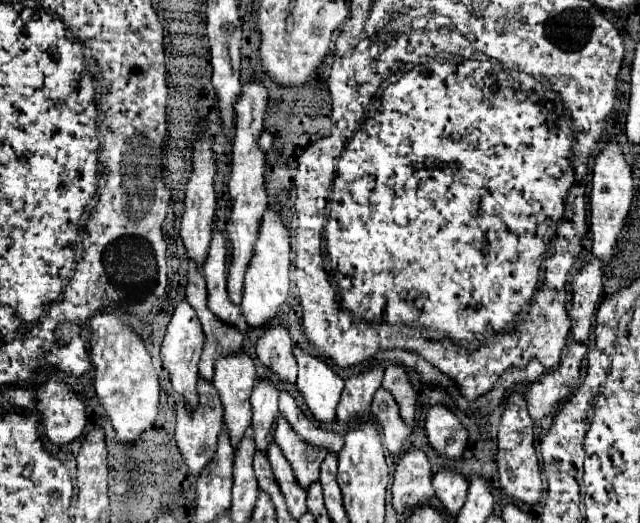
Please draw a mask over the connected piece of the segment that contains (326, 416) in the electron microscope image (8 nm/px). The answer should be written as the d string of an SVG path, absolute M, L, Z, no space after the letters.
M296 346L294 354L298 358L298 390L318 422L332 422L336 418L336 406L344 380L326 364L326 360L308 354L304 348Z

